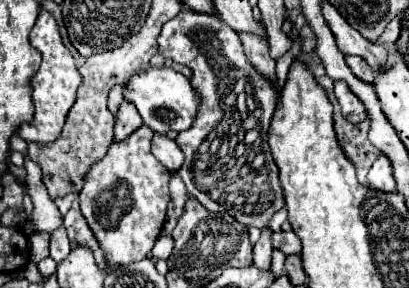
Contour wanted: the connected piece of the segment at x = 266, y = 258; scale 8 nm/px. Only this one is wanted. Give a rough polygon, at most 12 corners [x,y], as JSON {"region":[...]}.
{"region":[[272,242],[254,244],[254,264],[270,266]]}

